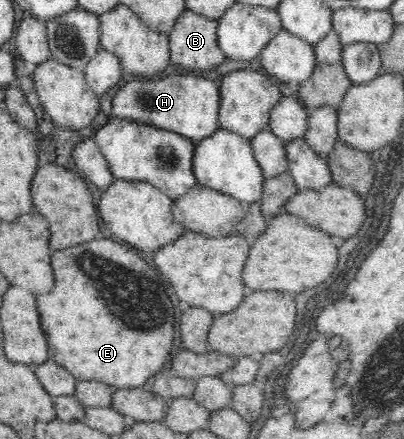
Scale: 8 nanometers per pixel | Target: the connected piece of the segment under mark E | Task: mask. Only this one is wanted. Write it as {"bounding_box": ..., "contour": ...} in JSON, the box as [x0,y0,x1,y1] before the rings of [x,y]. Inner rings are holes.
{"bounding_box":[37,239,174,387],"contour":[[[110,239],[89,241],[52,255],[56,287],[46,297],[44,293],[37,295],[37,313],[48,355],[77,380],[101,381],[111,387],[145,387],[170,357],[174,339],[172,301],[162,287],[160,273],[134,251]],[[114,283],[120,289],[114,289]],[[120,319],[150,325],[126,325],[130,327],[126,329]]]}

